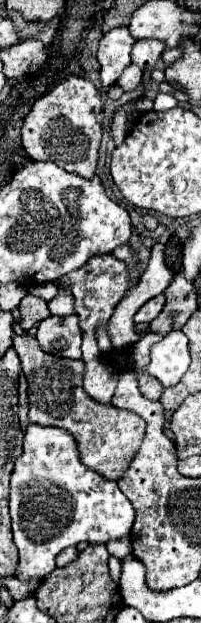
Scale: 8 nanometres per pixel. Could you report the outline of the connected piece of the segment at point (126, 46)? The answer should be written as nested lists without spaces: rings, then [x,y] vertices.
[[[115,27],[99,41],[97,61],[100,65],[100,80],[104,87],[114,84],[127,65],[131,65],[131,47],[135,39],[127,27]]]

